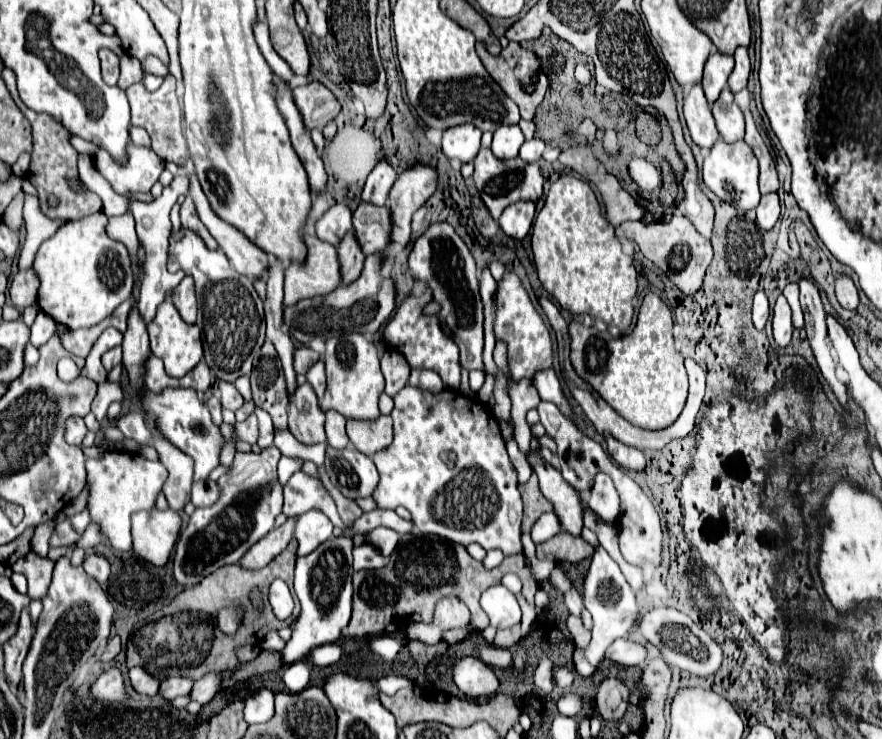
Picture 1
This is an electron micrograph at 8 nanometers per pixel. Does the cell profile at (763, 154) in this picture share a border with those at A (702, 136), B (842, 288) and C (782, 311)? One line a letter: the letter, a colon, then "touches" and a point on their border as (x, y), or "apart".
A: apart
B: apart
C: apart

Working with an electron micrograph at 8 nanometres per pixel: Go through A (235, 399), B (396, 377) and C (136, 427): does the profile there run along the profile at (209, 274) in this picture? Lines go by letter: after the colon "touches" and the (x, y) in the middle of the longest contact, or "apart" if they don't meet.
A: touches (225, 380)
B: apart
C: apart

